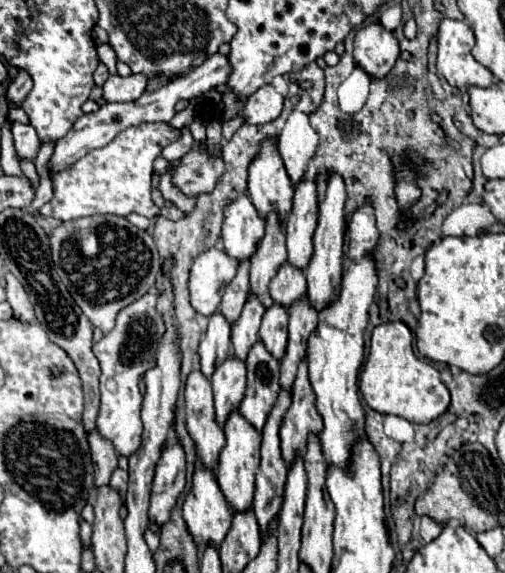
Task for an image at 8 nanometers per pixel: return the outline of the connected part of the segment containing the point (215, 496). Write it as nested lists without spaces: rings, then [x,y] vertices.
[[[207,468],[197,470],[193,474],[193,488],[191,488],[191,492],[189,492],[189,496],[187,496],[185,504],[183,504],[183,520],[187,522],[187,528],[189,528],[189,534],[191,534],[193,542],[197,546],[201,546],[201,544],[219,546],[225,540],[225,534],[229,532],[231,518],[233,518],[233,512],[227,506],[221,490],[217,486],[215,472],[207,470]]]

